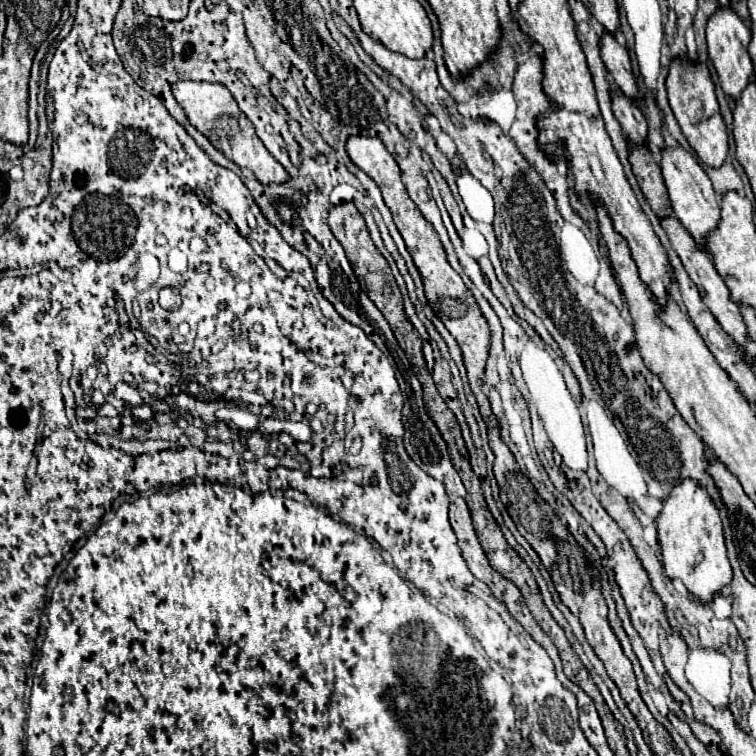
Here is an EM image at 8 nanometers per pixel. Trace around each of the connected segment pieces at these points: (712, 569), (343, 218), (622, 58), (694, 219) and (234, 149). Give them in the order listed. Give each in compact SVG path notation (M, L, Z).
M683 480L663 502L663 510L657 518L657 534L665 574L671 580L681 580L701 604L711 602L713 596L733 580L731 564L725 554L727 550L719 512L707 492L693 484L693 480Z
M343 202L329 210L329 228L333 236L341 242L351 268L361 282L361 272L377 272L377 268L389 268L387 260L375 248L369 238L363 216L353 202Z
M609 32L601 34L601 58L607 70L611 72L615 84L619 86L619 90L631 100L635 100L637 86L635 86L635 78L631 72L631 60L627 54L627 48L617 42L615 34L609 34Z
M679 144L665 146L661 150L661 174L665 180L665 188L667 188L667 194L671 200L673 214L683 222L683 226L691 232L691 236L697 240L697 244L703 246L705 232L713 230L719 220L719 198L715 196L715 190L703 170L703 166L683 146L679 146Z
M179 80L171 86L175 100L185 110L189 122L209 138L209 142L225 154L231 162L235 162L241 168L247 168L255 174L255 178L263 184L283 184L289 180L289 174L285 168L267 152L263 142L257 138L253 124L247 120L247 116L239 110L237 102L233 100L231 92L223 84L211 84L211 82L193 82L193 80Z

